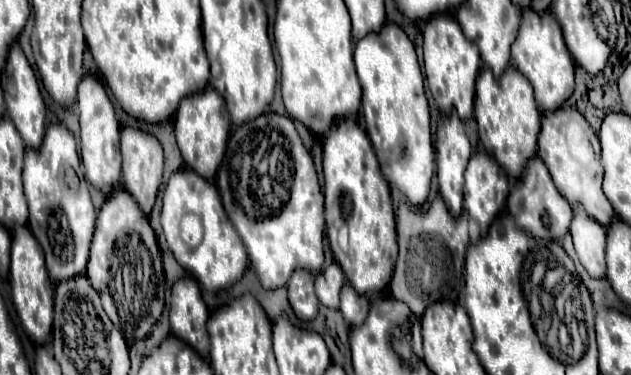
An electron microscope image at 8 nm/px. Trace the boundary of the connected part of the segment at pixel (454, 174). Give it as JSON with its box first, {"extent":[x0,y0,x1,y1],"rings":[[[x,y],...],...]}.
{"extent":[436,115,470,217],"rings":[[[444,115],[436,131],[436,175],[440,195],[452,217],[462,213],[464,167],[470,159],[470,141],[458,115]]]}

